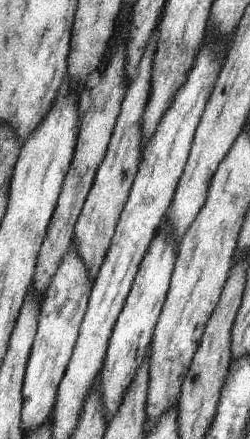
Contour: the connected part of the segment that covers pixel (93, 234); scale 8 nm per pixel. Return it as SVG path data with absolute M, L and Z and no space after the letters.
M158 26L153 31L145 47L137 76L126 88L105 156L95 173L93 186L85 199L79 218L74 226L74 241L72 243L78 257L84 262L84 267L88 270L90 281L97 278L103 259L107 254L107 249L111 244L117 221L127 202L131 185L135 180L138 164L142 158L143 145L140 143L140 118L144 113L150 93L150 78L153 55L156 51L157 31Z

